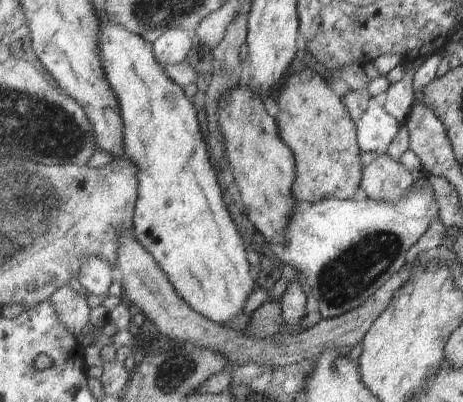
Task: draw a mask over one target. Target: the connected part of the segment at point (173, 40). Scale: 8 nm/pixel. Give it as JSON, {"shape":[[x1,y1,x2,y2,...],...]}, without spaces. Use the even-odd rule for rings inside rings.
{"shape":[[171,30,154,44,154,54,162,66,180,64,186,61,192,51,192,34,182,30]]}

